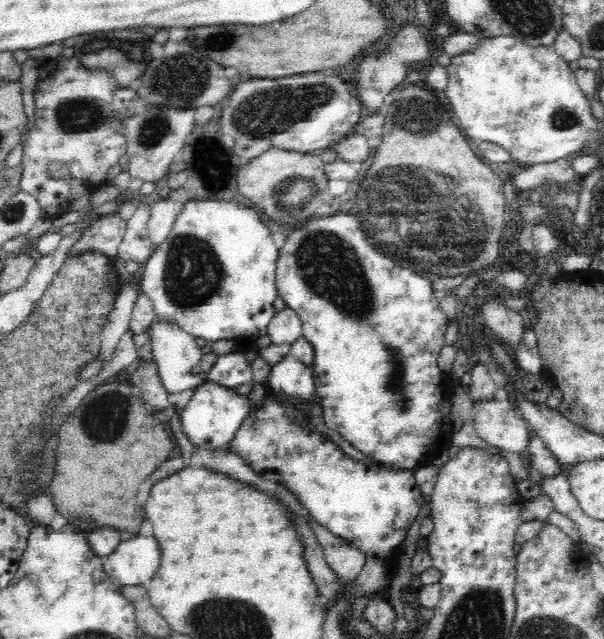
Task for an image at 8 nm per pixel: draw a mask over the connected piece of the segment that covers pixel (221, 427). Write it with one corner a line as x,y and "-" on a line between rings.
204,380
188,403
179,412
180,424
186,438
199,450
223,448
234,438
247,415
250,399
234,393
233,389

